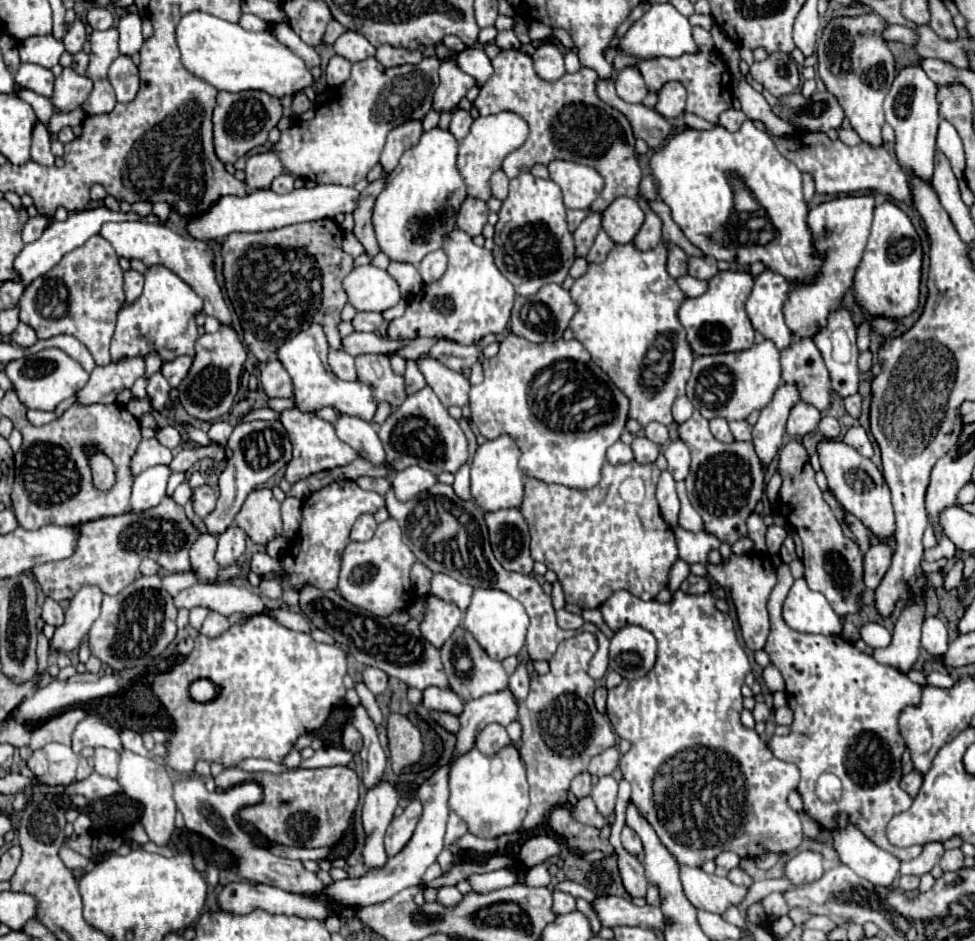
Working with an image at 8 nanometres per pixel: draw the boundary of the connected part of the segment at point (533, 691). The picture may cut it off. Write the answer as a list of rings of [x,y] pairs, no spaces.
[[[580,633],[570,639],[564,639],[550,659],[550,671],[546,675],[538,675],[536,679],[532,679],[530,693],[526,701],[522,701],[520,705],[518,721],[522,723],[524,729],[520,755],[522,761],[526,763],[528,785],[530,785],[530,807],[522,827],[514,833],[492,839],[482,839],[474,837],[472,833],[466,833],[448,847],[452,853],[460,851],[494,853],[506,847],[508,843],[518,841],[524,831],[546,821],[556,805],[568,803],[568,789],[572,779],[578,773],[588,771],[592,757],[616,745],[616,733],[610,725],[610,719],[598,713],[592,701],[596,681],[588,675],[588,665],[590,657],[594,657],[596,651],[598,651],[598,641],[594,633]]]

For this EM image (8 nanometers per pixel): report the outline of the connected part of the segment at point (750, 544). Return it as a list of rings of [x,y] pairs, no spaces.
[[[742,537],[732,545],[732,551],[736,555],[744,555],[744,553],[752,553],[754,551],[754,541],[750,537]]]

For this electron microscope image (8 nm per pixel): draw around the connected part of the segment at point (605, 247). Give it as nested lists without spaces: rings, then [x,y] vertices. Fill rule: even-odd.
[[[600,229],[600,233],[598,233],[594,245],[590,247],[590,253],[586,255],[586,259],[588,259],[590,263],[602,263],[614,245],[616,245],[616,243],[608,237],[608,233],[606,233],[604,229]]]

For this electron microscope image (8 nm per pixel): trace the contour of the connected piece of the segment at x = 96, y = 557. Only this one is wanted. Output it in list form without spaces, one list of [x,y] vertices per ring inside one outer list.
[[[164,497],[154,509],[142,513],[122,513],[114,517],[102,517],[84,523],[78,539],[78,549],[72,557],[54,563],[42,563],[32,569],[32,575],[42,585],[42,591],[56,601],[72,599],[80,587],[98,585],[102,593],[116,595],[126,583],[138,577],[138,565],[142,559],[154,559],[168,573],[190,571],[190,545],[198,539],[196,525],[186,517],[184,507],[172,497]]]

